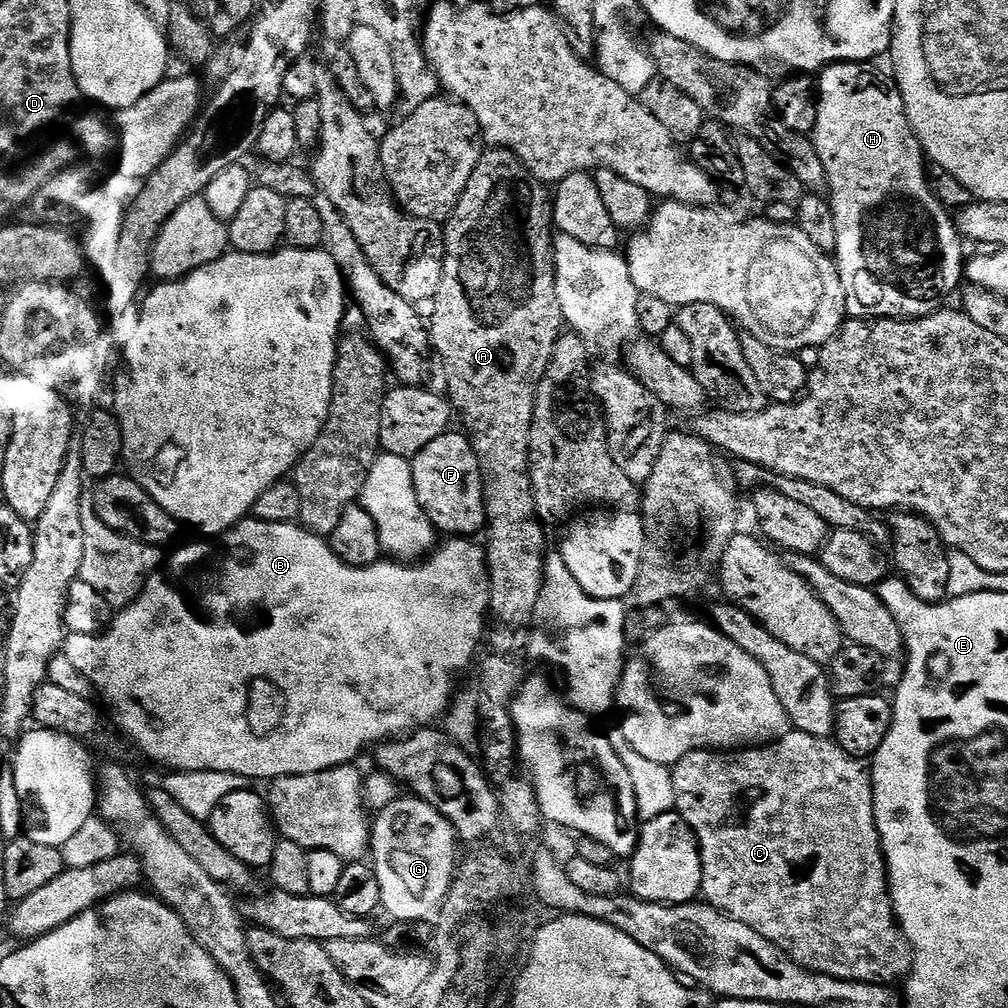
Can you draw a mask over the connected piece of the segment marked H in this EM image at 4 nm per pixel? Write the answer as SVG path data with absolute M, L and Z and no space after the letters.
M864 62L830 64L823 69L818 76L820 93L818 122L810 137L818 150L818 158L822 158L822 166L826 170L828 179L826 192L832 205L834 227L838 230L838 246L834 253L834 259L842 278L842 290L846 290L846 310L848 316L854 320L916 320L920 316L929 316L930 313L941 311L947 305L944 303L955 294L960 280L962 284L966 276L965 241L956 228L953 213L945 208L944 203L936 197L933 185L930 183L930 176L928 180L929 165L926 163L924 147L920 144L920 139L916 137L916 131L908 124L902 94L896 89L895 83L887 75L885 76L879 76L872 66Z

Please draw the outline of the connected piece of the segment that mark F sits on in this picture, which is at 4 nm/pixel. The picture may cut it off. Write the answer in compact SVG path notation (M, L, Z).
M460 430L443 432L434 438L434 442L430 442L430 446L426 446L426 450L411 457L411 462L418 506L422 506L437 533L448 538L475 537L475 532L485 527L488 515L484 509L485 478L480 471L480 459L472 449L471 439Z

